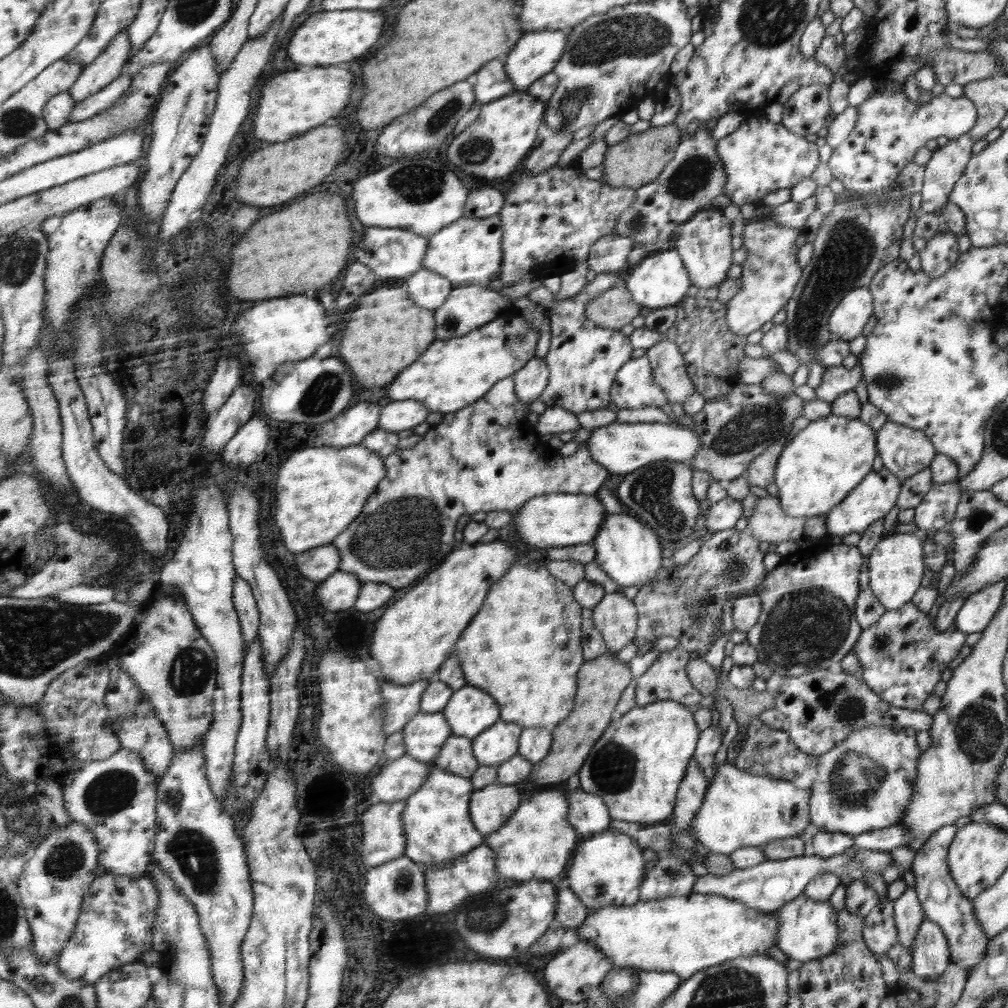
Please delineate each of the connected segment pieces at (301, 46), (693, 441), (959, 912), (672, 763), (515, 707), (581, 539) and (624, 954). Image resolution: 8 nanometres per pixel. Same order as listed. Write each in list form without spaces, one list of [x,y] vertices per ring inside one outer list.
[[[376,10],[332,11],[314,14],[296,29],[288,44],[288,57],[304,66],[328,66],[350,62],[366,54],[380,38],[384,30],[384,16]]]
[[[619,423],[592,429],[587,443],[590,445],[591,456],[609,472],[634,472],[647,466],[651,462],[670,460],[676,462],[690,462],[695,460],[696,452],[700,450],[702,441],[696,432],[683,425],[652,423]]]
[[[955,825],[939,828],[917,850],[912,861],[911,881],[916,889],[918,900],[925,912],[925,918],[940,926],[949,947],[952,965],[959,965],[968,976],[973,969],[986,957],[991,939],[984,933],[976,913],[974,903],[966,898],[954,882],[948,868],[948,850],[956,831]]]
[[[659,700],[644,706],[634,706],[601,736],[588,756],[588,764],[580,768],[580,786],[583,791],[600,796],[608,807],[611,818],[642,825],[660,825],[675,810],[679,788],[686,778],[687,767],[696,750],[700,729],[690,707],[677,700]]]
[[[531,562],[513,564],[507,574],[489,592],[488,604],[484,606],[484,612],[480,612],[480,616],[475,616],[472,620],[472,628],[468,628],[468,632],[463,632],[460,635],[460,644],[456,644],[456,657],[459,657],[463,671],[466,673],[467,684],[491,693],[491,696],[498,701],[499,707],[502,709],[502,718],[505,721],[521,724],[528,728],[530,726],[532,728],[557,727],[574,710],[574,698],[576,698],[576,690],[578,690],[576,672],[580,670],[585,659],[583,642],[580,642],[583,640],[580,638],[580,620],[583,620],[580,618],[580,610],[582,610],[582,605],[575,601],[574,589],[559,577],[552,576],[546,567]]]
[[[553,493],[535,497],[522,509],[514,510],[512,516],[518,536],[526,544],[547,550],[552,547],[593,543],[607,520],[606,508],[596,496],[569,493]]]
[[[692,892],[686,896],[656,898],[651,901],[634,899],[629,904],[590,910],[586,920],[574,931],[580,940],[598,945],[607,954],[607,958],[612,960],[613,969],[674,972],[684,981],[706,968],[716,967],[716,964],[741,957],[767,956],[779,942],[779,926],[779,919],[773,911],[750,908],[742,901],[720,895]]]

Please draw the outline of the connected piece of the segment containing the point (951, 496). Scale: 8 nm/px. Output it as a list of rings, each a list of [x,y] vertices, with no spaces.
[[[956,480],[934,485],[915,510],[914,525],[920,531],[943,531],[955,520],[962,502],[961,488]]]

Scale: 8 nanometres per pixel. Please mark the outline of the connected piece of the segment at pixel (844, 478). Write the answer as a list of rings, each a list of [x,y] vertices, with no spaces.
[[[828,414],[824,418],[811,421],[784,446],[777,462],[774,484],[778,487],[779,502],[784,513],[795,517],[813,517],[828,513],[838,506],[862,482],[862,479],[872,473],[874,458],[879,453],[876,452],[877,444],[874,430],[860,419]]]

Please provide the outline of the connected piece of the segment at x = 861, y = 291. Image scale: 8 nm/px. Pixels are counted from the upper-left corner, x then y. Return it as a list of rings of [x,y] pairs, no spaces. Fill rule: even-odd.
[[[860,287],[847,292],[831,312],[832,338],[851,341],[860,336],[866,322],[872,316],[872,294],[869,287]]]

